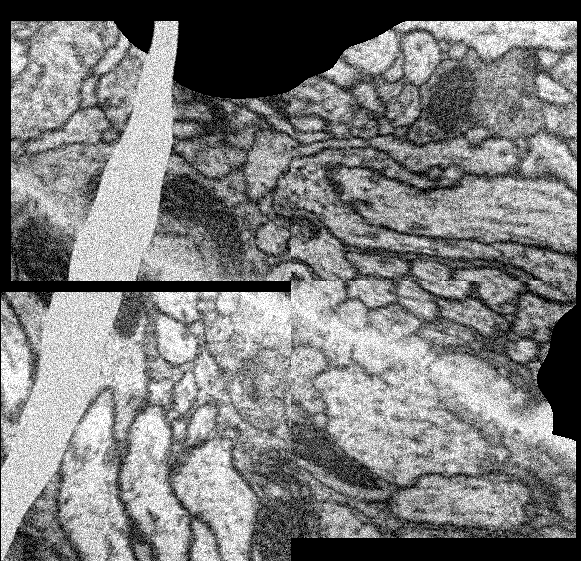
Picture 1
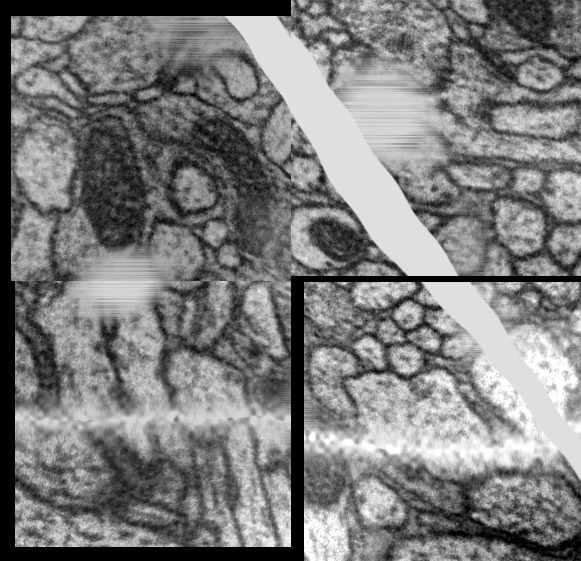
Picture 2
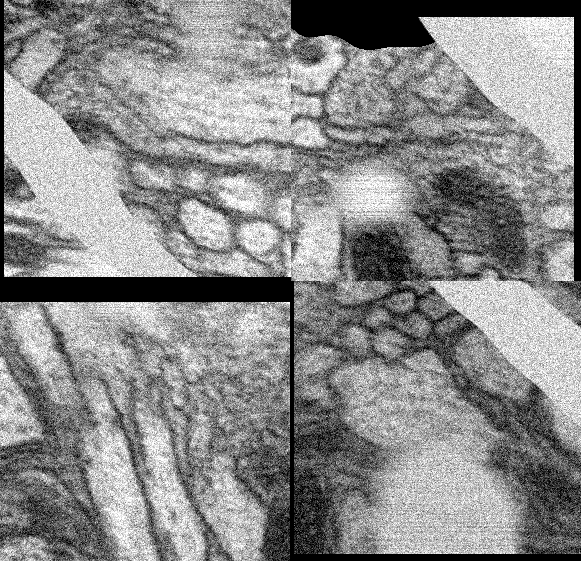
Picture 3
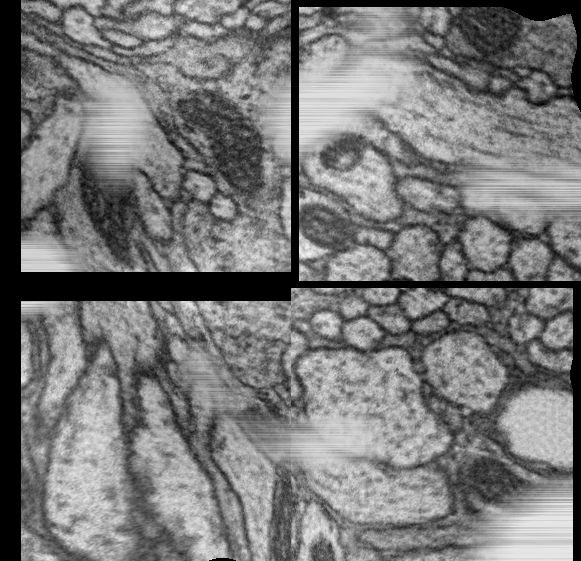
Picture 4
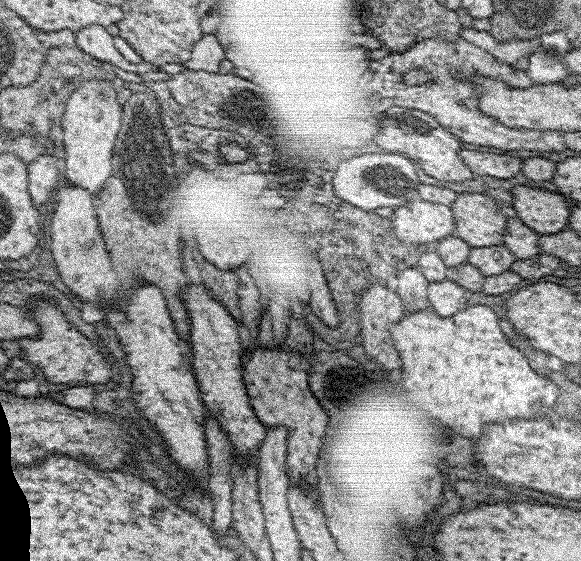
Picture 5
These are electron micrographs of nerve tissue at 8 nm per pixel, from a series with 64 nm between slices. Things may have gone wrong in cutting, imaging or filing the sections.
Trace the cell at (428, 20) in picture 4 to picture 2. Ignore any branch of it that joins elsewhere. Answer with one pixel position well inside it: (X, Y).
(470, 3)

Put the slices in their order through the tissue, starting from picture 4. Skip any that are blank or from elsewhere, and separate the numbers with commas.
4, 3, 1, 5, 2

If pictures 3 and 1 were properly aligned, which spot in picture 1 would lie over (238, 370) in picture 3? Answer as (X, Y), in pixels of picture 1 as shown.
(243, 371)

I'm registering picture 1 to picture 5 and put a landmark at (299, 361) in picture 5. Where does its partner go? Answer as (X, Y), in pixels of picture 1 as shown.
(225, 441)

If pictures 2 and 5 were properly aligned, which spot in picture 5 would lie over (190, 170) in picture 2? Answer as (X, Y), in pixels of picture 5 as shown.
(225, 138)

